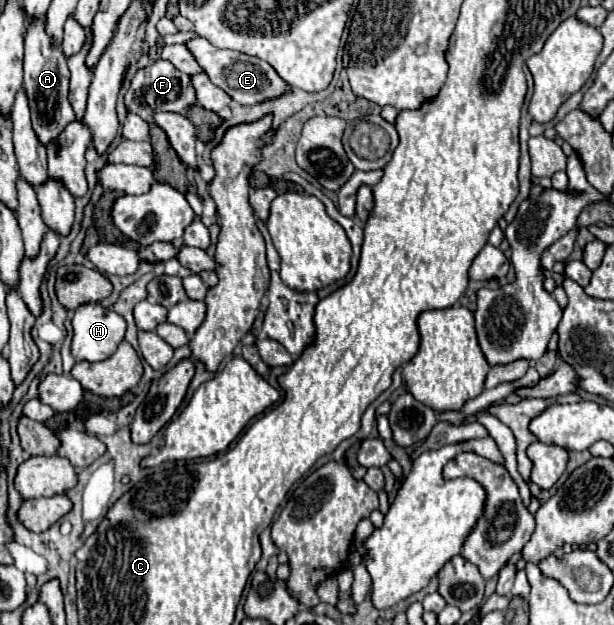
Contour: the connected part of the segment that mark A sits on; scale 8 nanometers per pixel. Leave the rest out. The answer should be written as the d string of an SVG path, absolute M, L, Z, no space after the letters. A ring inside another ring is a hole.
M46 19L34 21L34 25L28 25L26 29L26 53L24 53L24 89L30 101L30 113L32 113L32 127L38 135L38 139L48 145L52 139L58 137L58 133L74 121L74 111L70 109L68 101L68 83L70 83L70 71L68 71L68 57L62 53L60 45L54 45L50 37L46 37Z

